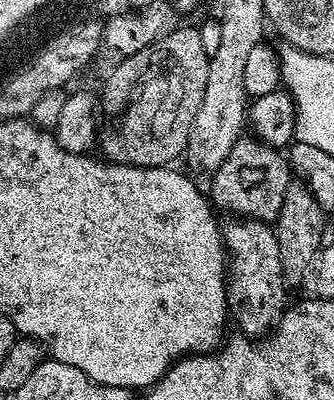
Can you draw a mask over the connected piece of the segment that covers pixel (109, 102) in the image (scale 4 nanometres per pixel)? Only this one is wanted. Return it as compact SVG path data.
M176 26L137 54L122 57L107 76L103 93L97 96L97 148L102 159L113 164L138 168L162 168L175 162L187 151L187 139L205 98L205 81L209 78L209 57L201 46L198 27Z

